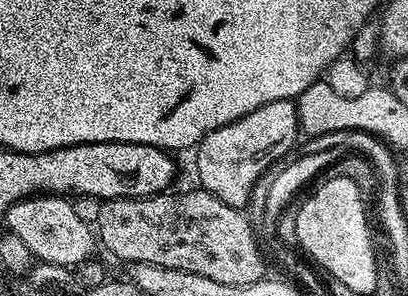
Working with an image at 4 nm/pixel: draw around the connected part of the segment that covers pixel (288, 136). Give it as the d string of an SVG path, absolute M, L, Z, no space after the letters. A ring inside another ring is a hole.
M288 99L272 101L202 138L196 148L198 156L194 159L197 186L215 195L224 205L245 208L245 203L252 199L258 179L274 167L277 159L287 158L285 155L299 135L295 104Z

